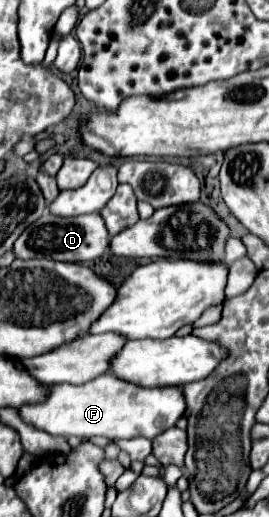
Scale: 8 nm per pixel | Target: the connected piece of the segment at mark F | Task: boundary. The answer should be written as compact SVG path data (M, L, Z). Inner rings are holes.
M102 374L100 378L94 378L86 384L80 386L50 386L50 396L44 404L26 404L20 410L20 416L24 422L34 424L40 430L46 430L54 436L80 436L80 438L90 438L90 436L106 436L106 438L154 438L174 426L186 412L186 398L182 394L180 386L164 386L164 388L142 388L132 382L126 382L122 378L116 378L114 374Z

